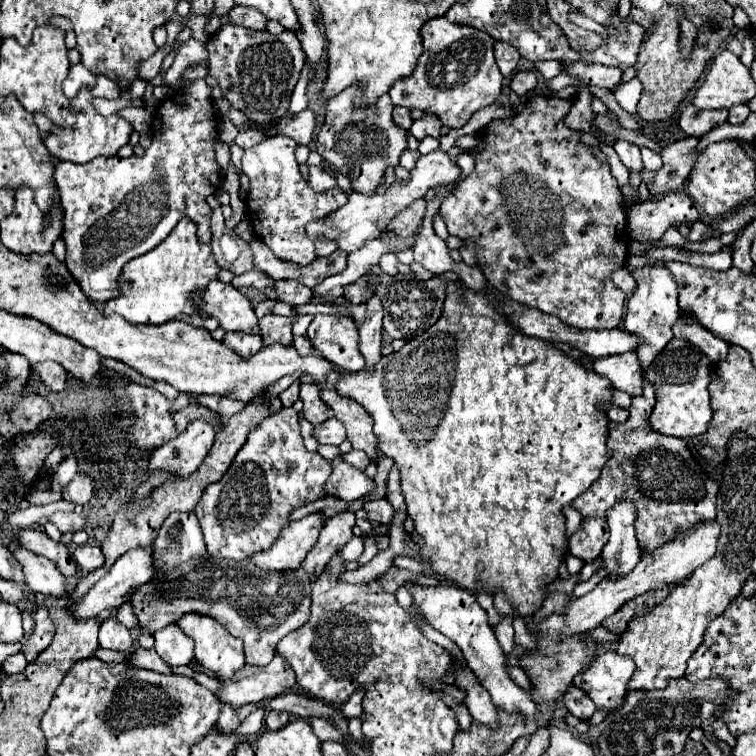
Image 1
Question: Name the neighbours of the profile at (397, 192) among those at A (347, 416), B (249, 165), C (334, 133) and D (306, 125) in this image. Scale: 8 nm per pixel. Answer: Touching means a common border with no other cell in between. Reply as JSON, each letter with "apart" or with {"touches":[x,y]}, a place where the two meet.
{"A":"apart","B":{"touches":[321,218]},"C":{"touches":[363,192]},"D":"apart"}

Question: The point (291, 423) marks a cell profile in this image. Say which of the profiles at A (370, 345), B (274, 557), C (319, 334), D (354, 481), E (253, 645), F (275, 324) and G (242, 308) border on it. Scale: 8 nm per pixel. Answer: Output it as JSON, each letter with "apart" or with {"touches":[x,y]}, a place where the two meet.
{"A":"apart","B":{"touches":[272,543]},"C":"apart","D":{"touches":[331,469]},"E":{"touches":[229,558]},"F":"apart","G":"apart"}

